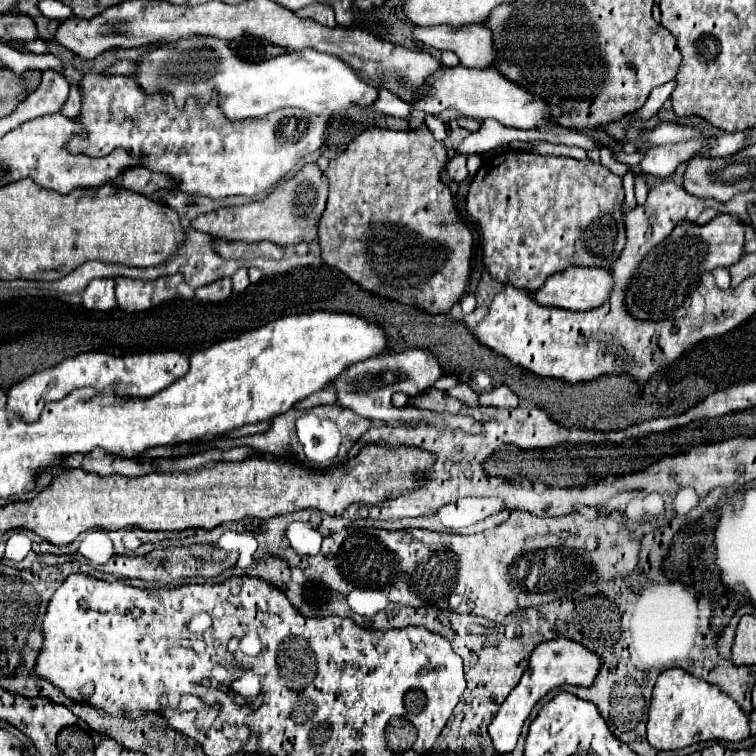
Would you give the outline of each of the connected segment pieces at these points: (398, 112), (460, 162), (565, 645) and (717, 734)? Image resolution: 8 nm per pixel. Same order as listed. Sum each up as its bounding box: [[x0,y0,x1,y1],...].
[[376,89,410,119],[446,155,468,183],[488,637,600,753],[648,667,748,751]]

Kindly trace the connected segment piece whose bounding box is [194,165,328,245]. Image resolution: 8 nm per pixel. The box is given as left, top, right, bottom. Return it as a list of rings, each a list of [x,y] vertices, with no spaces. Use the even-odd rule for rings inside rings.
[[[304,165],[296,177],[284,181],[262,201],[252,201],[240,207],[220,207],[218,211],[196,217],[194,227],[214,239],[226,241],[272,241],[276,245],[312,243],[318,237],[318,221],[326,209],[326,177],[316,165]]]

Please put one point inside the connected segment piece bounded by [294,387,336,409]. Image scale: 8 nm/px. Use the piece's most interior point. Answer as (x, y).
(327, 396)

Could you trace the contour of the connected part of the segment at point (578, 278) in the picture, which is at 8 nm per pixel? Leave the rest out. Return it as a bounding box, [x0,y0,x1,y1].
[532,267,614,311]

